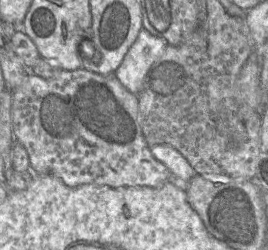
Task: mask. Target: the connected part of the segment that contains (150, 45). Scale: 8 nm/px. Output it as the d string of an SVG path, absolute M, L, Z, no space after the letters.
M142 28L122 63L114 72L121 84L131 93L137 94L151 66L164 53L165 39L154 36Z

